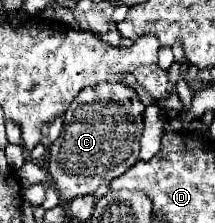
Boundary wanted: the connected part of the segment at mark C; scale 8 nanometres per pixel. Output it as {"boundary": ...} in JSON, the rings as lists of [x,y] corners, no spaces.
{"boundary":[[[99,84],[79,92],[63,116],[59,138],[49,146],[49,176],[61,200],[95,194],[99,186],[107,186],[139,160],[143,110],[137,92],[125,84]]]}

